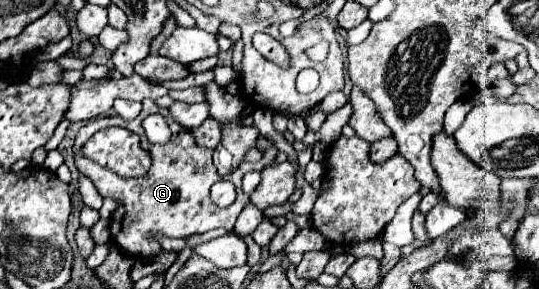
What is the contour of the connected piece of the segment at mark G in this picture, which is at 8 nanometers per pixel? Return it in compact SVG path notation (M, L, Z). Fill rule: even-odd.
M150 99L144 101L142 113L136 119L132 119L132 121L124 121L118 115L114 115L114 117L96 117L96 119L88 121L78 131L78 135L74 139L72 151L74 151L74 161L76 161L78 171L82 175L86 175L96 185L96 189L100 191L102 197L112 197L118 203L116 211L110 217L112 239L129 255L147 259L156 257L160 253L160 245L150 237L150 233L162 233L166 237L180 237L180 239L184 239L184 237L190 237L190 235L196 235L196 233L206 233L206 231L218 229L218 227L232 229L234 223L236 223L236 217L240 215L240 211L244 209L244 205L250 201L248 195L240 187L242 175L248 173L248 171L272 165L274 159L276 159L276 153L278 153L278 149L266 149L262 153L262 159L258 163L246 163L246 161L242 161L236 171L232 171L226 177L220 177L218 171L216 171L216 167L214 167L214 163L212 163L212 149L198 147L194 143L192 133L188 129L184 129L182 125L178 125L170 117L168 109L156 107L154 101L150 101ZM154 113L162 115L166 119L170 131L172 131L170 141L164 143L164 145L152 145L146 139L146 133L142 129L142 119L146 119L148 115L154 115ZM106 127L124 127L124 129L128 129L128 131L132 131L132 133L136 133L140 137L140 145L152 157L152 165L150 165L150 169L148 169L146 175L142 175L142 177L114 175L114 171L108 171L106 167L100 167L98 163L94 163L92 159L86 159L80 153L82 145L96 131L106 129ZM222 179L224 181L232 181L234 187L236 187L236 201L230 207L226 207L226 209L220 209L210 199L210 187L216 181L222 181Z

